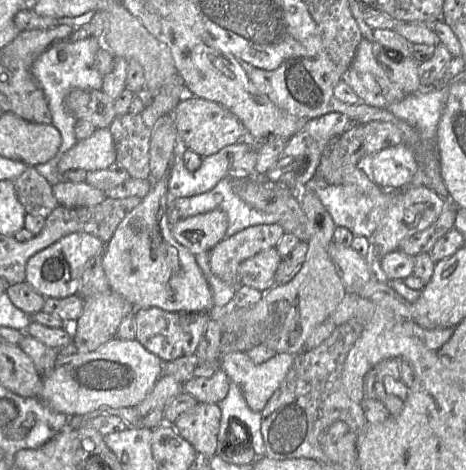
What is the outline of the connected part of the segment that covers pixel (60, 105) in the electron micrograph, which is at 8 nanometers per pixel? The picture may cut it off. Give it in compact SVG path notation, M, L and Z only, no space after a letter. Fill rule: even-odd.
M87 37L77 41L61 41L45 51L33 64L32 73L47 100L52 116L51 124L59 130L62 138L57 154L48 162L35 167L52 186L63 180L62 175L58 171L59 161L78 142L75 136L75 124L78 119L70 112L66 105L67 95L75 89L102 89L103 76L95 65L95 56L103 45L102 39L96 37Z

